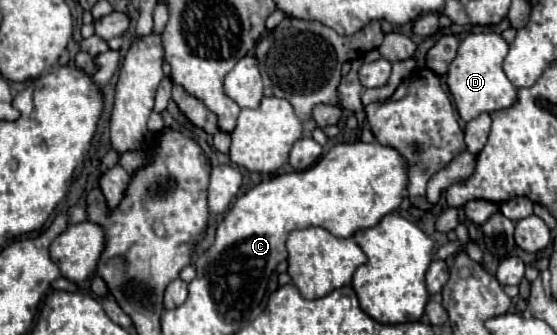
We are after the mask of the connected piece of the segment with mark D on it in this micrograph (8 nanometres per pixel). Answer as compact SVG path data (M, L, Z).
M493 31L471 33L460 42L458 56L452 60L448 70L448 88L454 96L458 114L464 122L478 118L482 112L506 110L518 100L516 86L508 80L502 70L502 62L508 54L508 42Z

